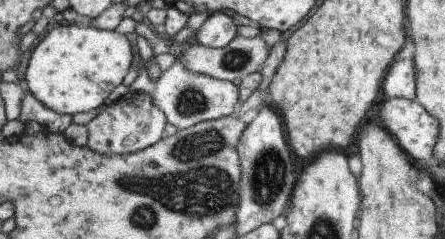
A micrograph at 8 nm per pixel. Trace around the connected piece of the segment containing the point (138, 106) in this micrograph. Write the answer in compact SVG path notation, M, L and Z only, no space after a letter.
M121 92L113 102L109 102L99 116L95 116L89 126L89 148L97 154L117 154L127 156L139 150L145 150L157 144L163 136L163 128L167 124L165 114L153 104L149 94L131 94Z

